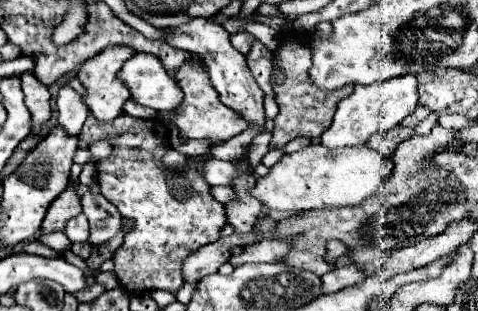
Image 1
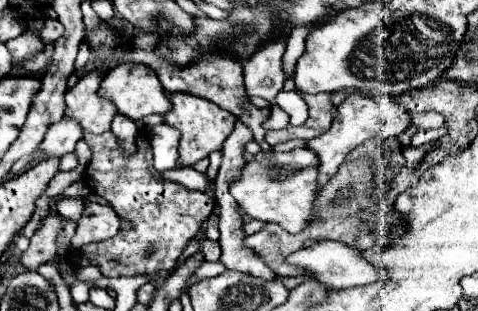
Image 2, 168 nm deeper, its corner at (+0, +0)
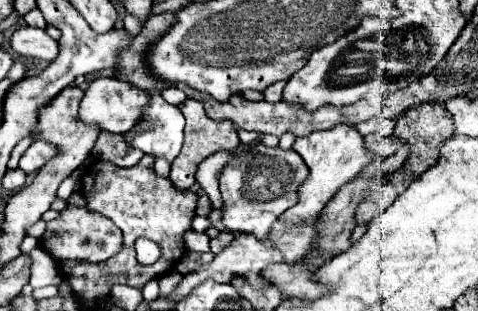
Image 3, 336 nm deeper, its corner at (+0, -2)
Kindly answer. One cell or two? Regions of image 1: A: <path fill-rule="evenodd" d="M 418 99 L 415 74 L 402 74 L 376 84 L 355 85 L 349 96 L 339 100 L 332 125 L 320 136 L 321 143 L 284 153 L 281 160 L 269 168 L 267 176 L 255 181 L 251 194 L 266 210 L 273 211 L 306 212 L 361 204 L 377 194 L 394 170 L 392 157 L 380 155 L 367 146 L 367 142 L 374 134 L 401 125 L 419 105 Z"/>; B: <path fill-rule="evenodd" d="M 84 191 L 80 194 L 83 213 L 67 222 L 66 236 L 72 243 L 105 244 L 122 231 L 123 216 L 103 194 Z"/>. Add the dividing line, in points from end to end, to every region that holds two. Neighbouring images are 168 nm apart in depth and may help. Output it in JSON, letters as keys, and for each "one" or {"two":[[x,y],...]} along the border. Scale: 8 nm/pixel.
{"A":{"two":[[320,143],[328,147],[366,144]]},"B":{"two":[[83,212],[88,222],[89,242]]}}

